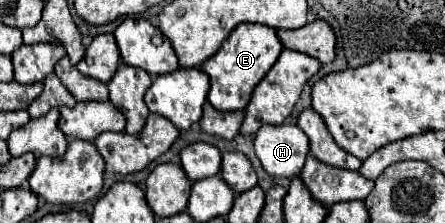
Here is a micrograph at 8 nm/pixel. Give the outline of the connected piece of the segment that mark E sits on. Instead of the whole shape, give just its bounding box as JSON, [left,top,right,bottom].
[201,23,283,111]

